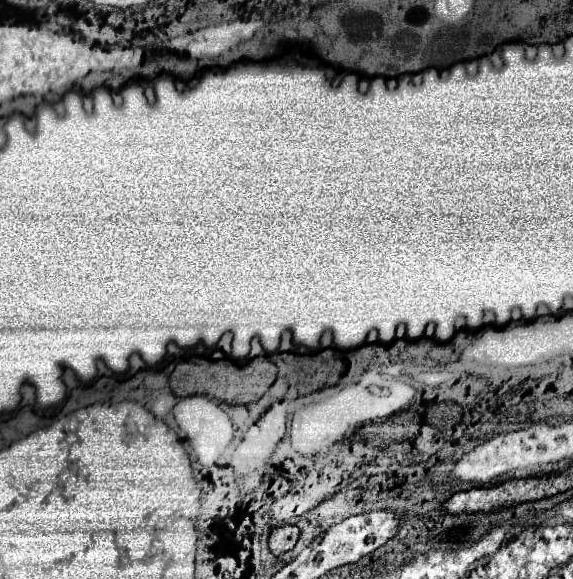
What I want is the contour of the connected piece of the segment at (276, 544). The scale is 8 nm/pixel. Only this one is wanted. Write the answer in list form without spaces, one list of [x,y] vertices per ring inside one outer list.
[[[280,526],[280,528],[274,528],[270,532],[270,538],[268,538],[268,546],[270,546],[270,552],[274,556],[280,556],[282,552],[288,552],[294,548],[296,540],[298,540],[298,526]]]

